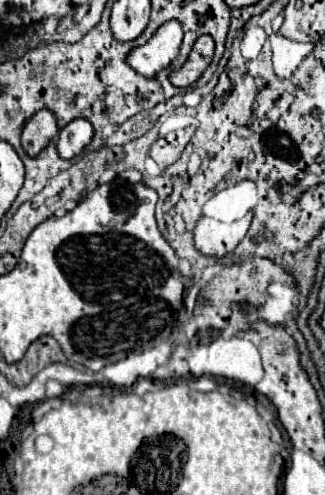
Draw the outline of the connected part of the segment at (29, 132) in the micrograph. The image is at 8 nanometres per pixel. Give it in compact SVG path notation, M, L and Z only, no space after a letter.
M43 109L39 113L35 113L23 127L23 135L21 135L21 145L25 149L25 153L29 157L37 157L55 137L57 137L57 123L55 123L55 115L51 115L51 111Z

